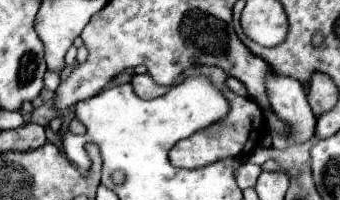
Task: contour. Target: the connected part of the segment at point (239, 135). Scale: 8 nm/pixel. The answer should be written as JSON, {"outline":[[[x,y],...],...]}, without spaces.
{"outline":[[[191,66],[187,70],[187,74],[205,74],[213,80],[213,84],[225,94],[225,98],[229,100],[231,104],[231,112],[227,114],[227,118],[223,118],[221,122],[215,122],[213,126],[205,128],[205,130],[199,130],[195,132],[193,136],[189,136],[187,140],[181,140],[177,142],[171,152],[169,152],[169,160],[173,166],[177,168],[189,168],[189,170],[195,170],[195,168],[203,168],[203,166],[209,166],[213,162],[219,162],[219,160],[225,160],[225,158],[243,158],[245,154],[251,154],[255,144],[257,144],[257,138],[261,138],[263,134],[263,128],[265,128],[265,116],[261,112],[261,108],[249,100],[249,98],[241,98],[237,96],[233,90],[227,88],[225,80],[227,80],[227,74],[221,70],[221,68],[215,68],[215,66]]]}

